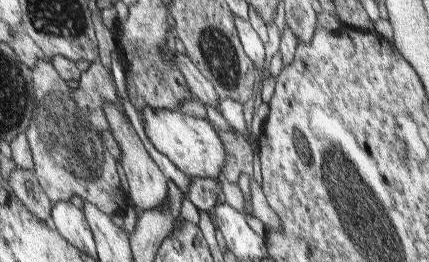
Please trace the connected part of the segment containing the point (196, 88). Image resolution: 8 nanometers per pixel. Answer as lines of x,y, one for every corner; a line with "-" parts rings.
176,52
174,60
178,72
182,74
182,78
186,81
187,87
190,88
194,97
203,105
212,106
218,111
219,98
216,96
212,85
204,78
204,74
200,74
196,66
184,54

